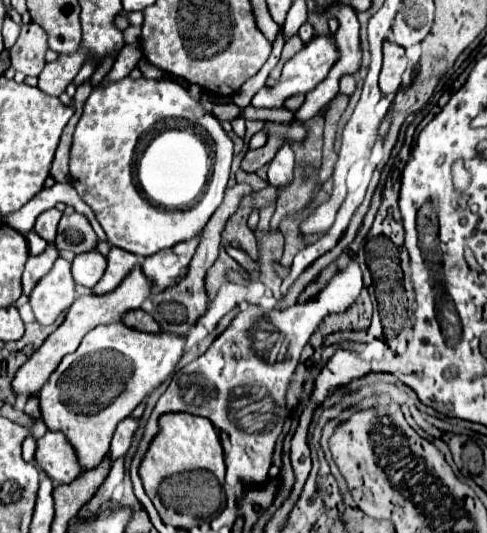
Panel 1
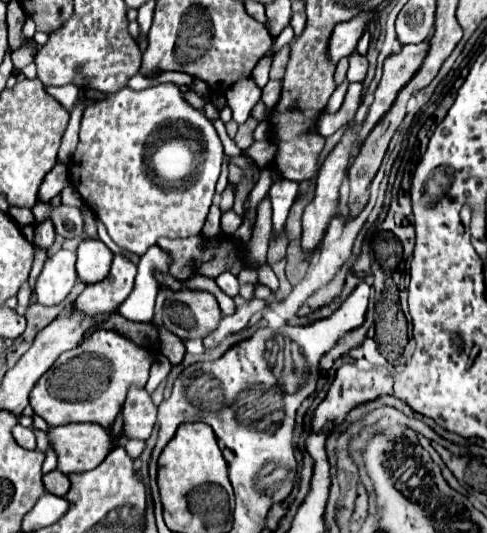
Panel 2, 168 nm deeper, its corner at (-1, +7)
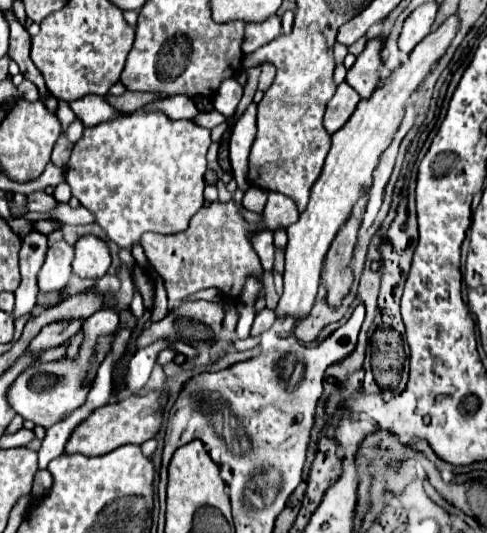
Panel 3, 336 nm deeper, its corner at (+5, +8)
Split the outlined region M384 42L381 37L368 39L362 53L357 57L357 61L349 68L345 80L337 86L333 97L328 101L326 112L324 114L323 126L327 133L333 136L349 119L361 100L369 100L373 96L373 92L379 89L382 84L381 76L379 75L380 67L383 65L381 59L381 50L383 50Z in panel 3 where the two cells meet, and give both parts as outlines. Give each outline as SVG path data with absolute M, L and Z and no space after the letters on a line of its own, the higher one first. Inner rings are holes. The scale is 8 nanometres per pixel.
M381 37L368 39L357 61L347 71L344 81L359 93L362 100L369 100L383 82L379 75L380 67L383 65L383 59L381 59L383 44Z
M347 81L337 86L333 97L328 101L323 126L333 136L349 119L361 101L361 97Z

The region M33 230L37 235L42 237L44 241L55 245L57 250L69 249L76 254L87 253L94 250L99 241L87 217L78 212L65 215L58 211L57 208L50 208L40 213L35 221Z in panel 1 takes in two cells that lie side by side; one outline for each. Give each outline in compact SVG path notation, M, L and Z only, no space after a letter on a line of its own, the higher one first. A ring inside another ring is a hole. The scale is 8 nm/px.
M50 208L38 215L33 230L44 241L53 244L57 235L57 227L63 213L57 208Z
M81 213L63 214L53 245L57 250L66 250L80 254L94 250L99 241L88 218Z

